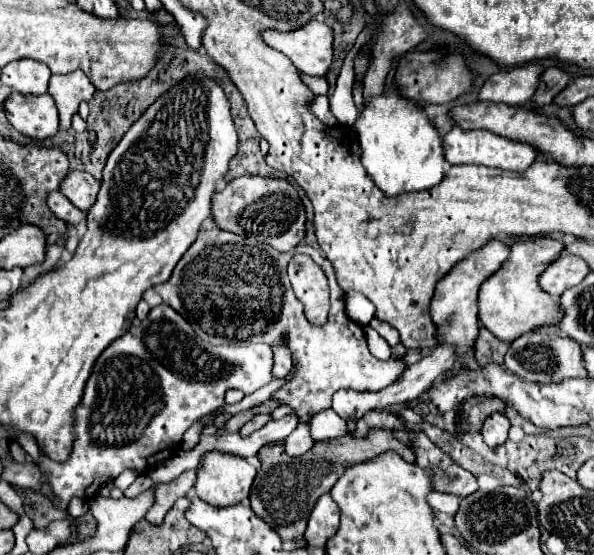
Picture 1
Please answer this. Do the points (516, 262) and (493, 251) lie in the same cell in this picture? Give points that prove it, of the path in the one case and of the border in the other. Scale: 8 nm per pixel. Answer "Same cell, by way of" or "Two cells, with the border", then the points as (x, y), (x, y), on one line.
Two cells, with the border (480, 326), (479, 289), (484, 280), (492, 276), (496, 270), (499, 270), (500, 266), (506, 261), (506, 258), (508, 258), (510, 253), (508, 242)

